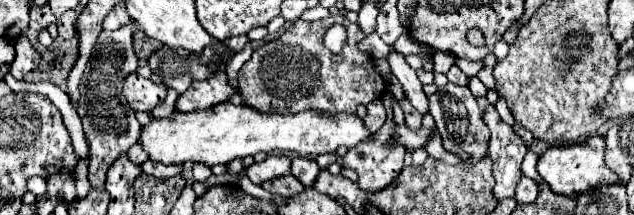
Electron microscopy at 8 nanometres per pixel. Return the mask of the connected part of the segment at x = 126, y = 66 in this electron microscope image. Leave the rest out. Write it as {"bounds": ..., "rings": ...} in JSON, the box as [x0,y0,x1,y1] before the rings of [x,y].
{"bounds":[76,24,142,188],"rings":[[[126,24],[114,32],[102,32],[80,80],[80,100],[76,104],[76,110],[82,118],[90,146],[88,178],[90,184],[96,188],[104,186],[106,170],[110,168],[110,164],[132,144],[138,142],[138,132],[142,128],[134,116],[134,110],[126,104],[126,98],[122,94],[122,80],[126,80],[126,76],[134,74],[138,68],[138,58],[134,54],[132,42],[134,42],[132,24]]]}

